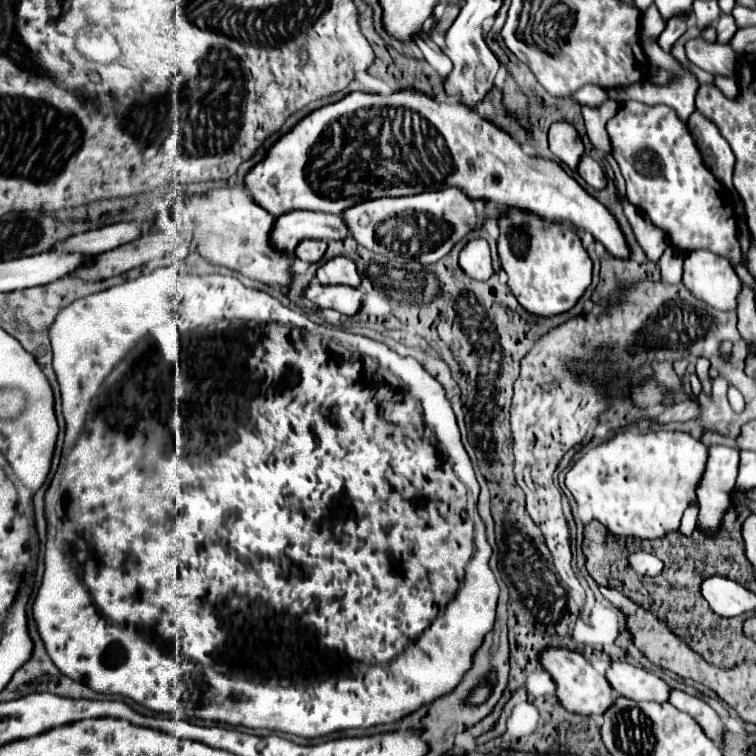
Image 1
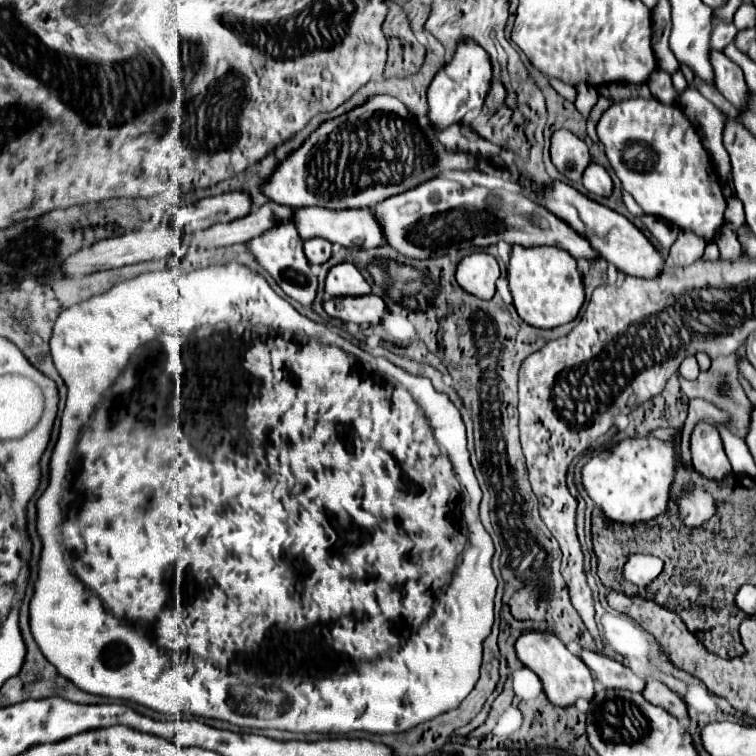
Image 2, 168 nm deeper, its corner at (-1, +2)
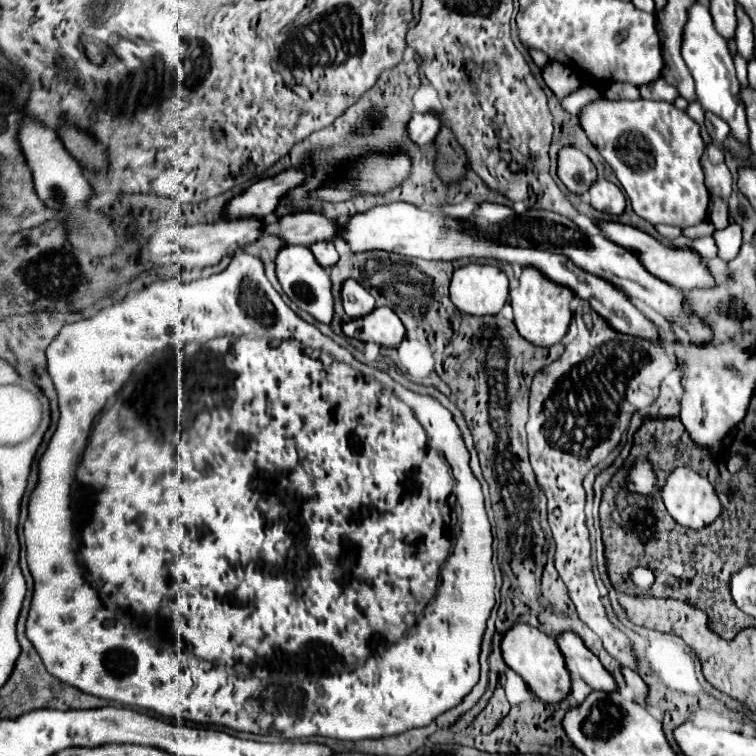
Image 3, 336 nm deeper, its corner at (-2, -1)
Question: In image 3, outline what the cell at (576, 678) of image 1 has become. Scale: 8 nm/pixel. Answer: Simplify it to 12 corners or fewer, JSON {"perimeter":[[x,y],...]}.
{"perimeter":[[518,623],[502,657],[544,703],[572,691],[554,639]]}

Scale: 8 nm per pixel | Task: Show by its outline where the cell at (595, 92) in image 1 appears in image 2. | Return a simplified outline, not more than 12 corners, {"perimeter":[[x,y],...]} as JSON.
{"perimeter":[[549,78],[551,86],[565,96],[575,100],[575,88],[561,80]]}

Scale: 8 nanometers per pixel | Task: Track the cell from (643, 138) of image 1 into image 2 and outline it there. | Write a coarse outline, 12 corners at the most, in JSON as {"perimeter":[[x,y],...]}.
{"perimeter":[[613,104],[595,130],[645,214],[705,242],[727,204],[679,106]]}

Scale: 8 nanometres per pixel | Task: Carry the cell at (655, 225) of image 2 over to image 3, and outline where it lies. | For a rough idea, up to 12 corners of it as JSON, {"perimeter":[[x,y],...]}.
{"perimeter":[[720,257],[706,261],[708,271],[716,279],[728,278],[727,262]]}

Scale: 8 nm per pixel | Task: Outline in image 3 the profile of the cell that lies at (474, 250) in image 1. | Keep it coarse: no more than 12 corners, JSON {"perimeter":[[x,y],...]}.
{"perimeter":[[486,263],[454,271],[452,303],[494,315],[508,297],[508,277]]}

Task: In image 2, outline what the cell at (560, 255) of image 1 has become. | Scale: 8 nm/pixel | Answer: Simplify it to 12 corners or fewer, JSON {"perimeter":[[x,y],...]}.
{"perimeter":[[513,248],[509,286],[533,328],[577,318],[585,292],[559,248]]}

